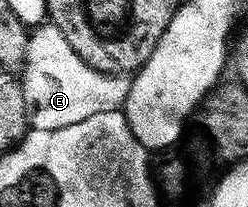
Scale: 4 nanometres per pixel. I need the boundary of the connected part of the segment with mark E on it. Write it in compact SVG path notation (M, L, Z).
M51 22L41 23L31 31L27 44L27 56L24 59L20 79L23 84L23 94L26 96L29 127L42 131L42 134L52 133L58 128L66 128L69 124L78 124L79 121L97 115L98 112L121 109L131 86L125 75L102 74L90 68L74 52L69 41L62 36L57 26Z

